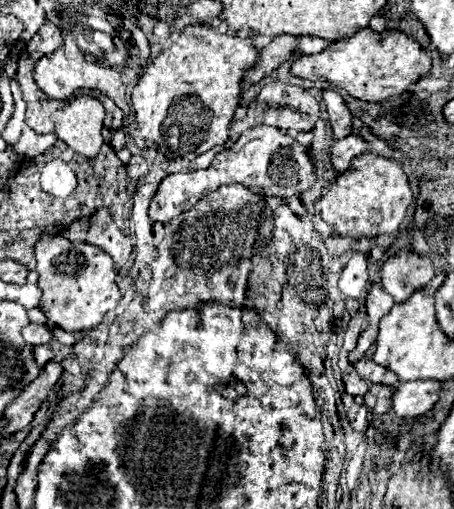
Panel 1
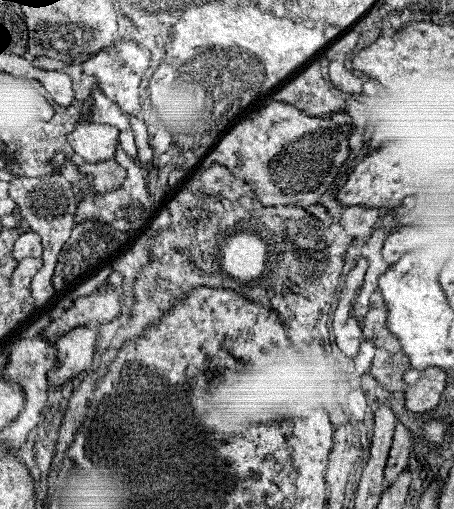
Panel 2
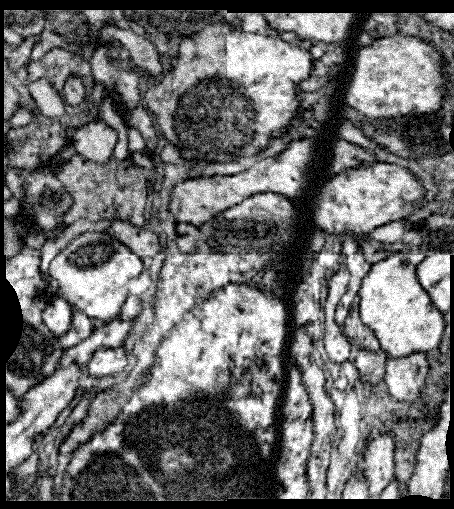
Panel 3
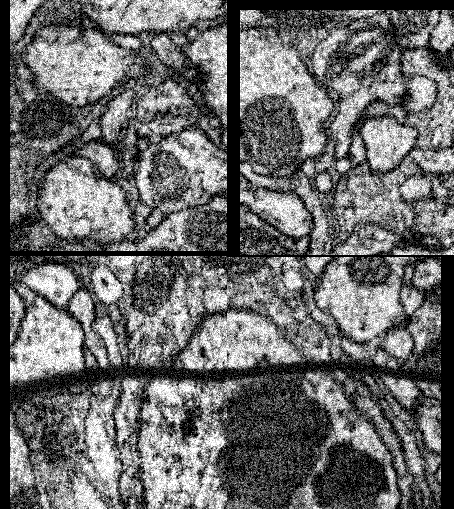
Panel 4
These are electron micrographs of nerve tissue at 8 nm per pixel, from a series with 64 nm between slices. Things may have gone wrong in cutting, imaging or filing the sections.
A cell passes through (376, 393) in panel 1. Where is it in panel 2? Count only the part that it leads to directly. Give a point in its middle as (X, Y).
(388, 368)

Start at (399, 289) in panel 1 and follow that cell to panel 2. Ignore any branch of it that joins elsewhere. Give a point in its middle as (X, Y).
(407, 239)

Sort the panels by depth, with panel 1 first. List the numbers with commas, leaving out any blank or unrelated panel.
1, 4, 3, 2

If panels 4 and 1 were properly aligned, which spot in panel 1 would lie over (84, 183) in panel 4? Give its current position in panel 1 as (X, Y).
(369, 170)

